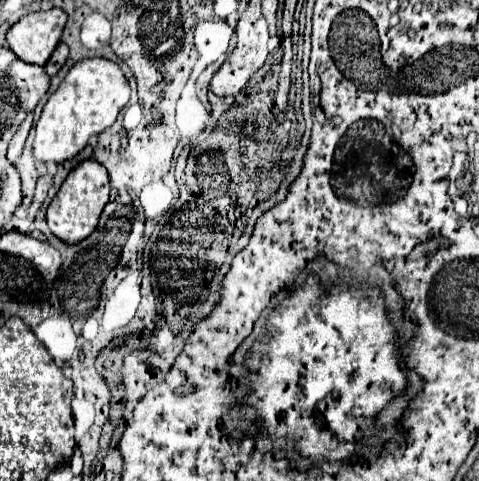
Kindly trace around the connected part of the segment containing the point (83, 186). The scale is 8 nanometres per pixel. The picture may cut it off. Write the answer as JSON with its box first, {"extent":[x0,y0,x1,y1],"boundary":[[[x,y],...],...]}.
{"extent":[47,158,109,244],"boundary":[[[95,158],[83,160],[77,164],[69,176],[63,180],[59,192],[51,200],[47,208],[47,226],[49,230],[63,242],[67,244],[77,244],[83,238],[87,238],[99,222],[99,214],[105,208],[109,200],[109,174],[103,164],[99,164]]]}

